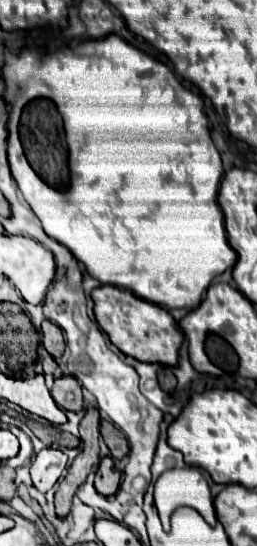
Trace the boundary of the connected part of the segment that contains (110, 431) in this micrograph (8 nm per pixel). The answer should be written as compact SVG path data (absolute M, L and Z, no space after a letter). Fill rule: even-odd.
M104 419L100 423L100 433L104 437L104 443L110 449L112 459L124 459L128 455L128 441L126 441L124 433L118 427L114 427L110 421Z

